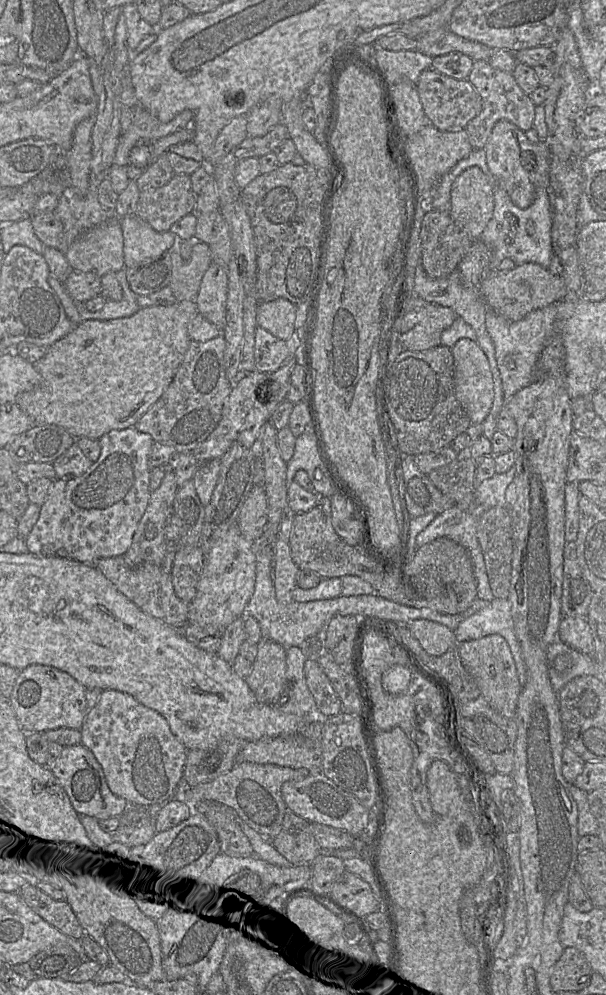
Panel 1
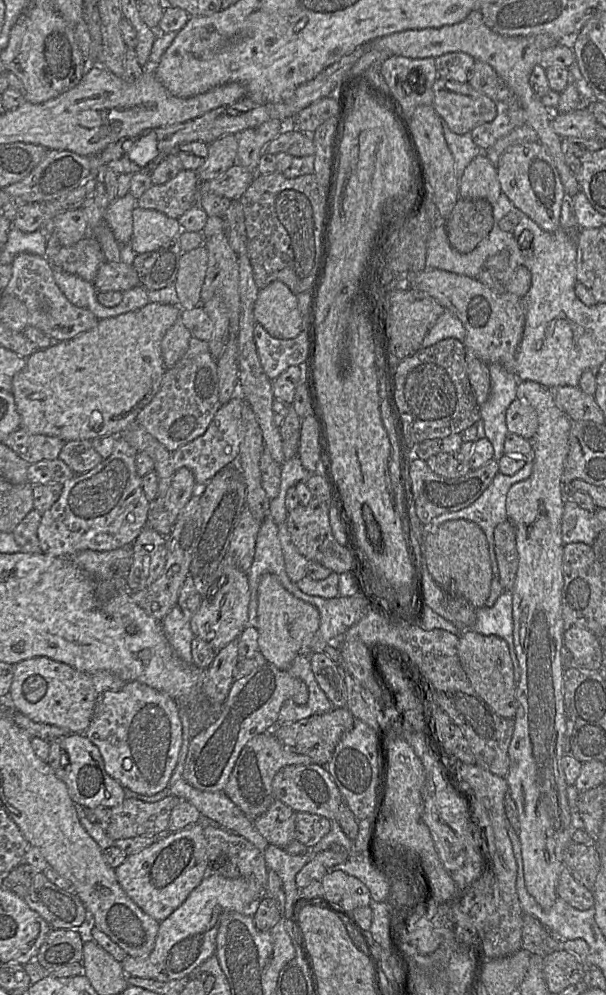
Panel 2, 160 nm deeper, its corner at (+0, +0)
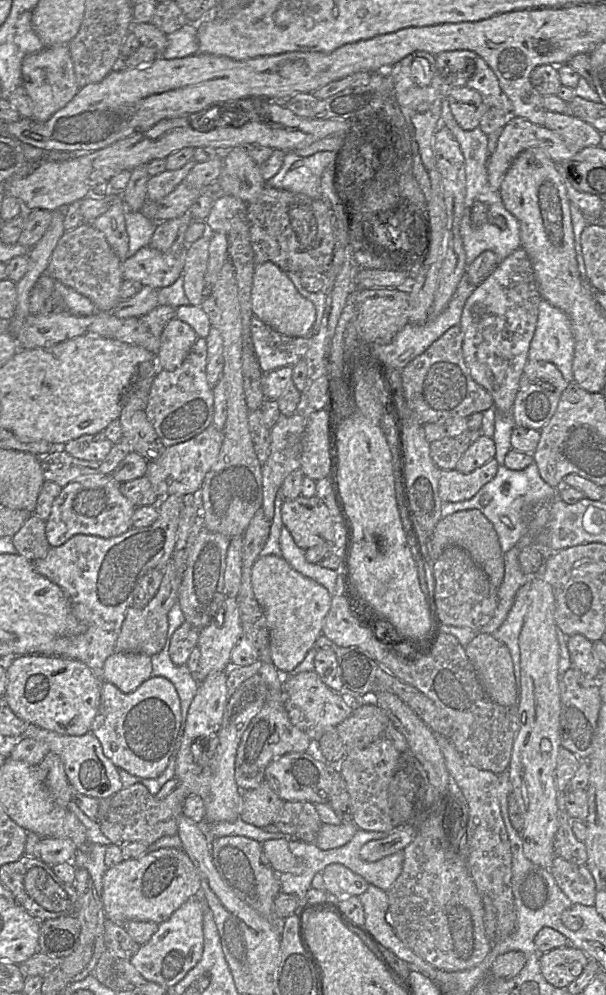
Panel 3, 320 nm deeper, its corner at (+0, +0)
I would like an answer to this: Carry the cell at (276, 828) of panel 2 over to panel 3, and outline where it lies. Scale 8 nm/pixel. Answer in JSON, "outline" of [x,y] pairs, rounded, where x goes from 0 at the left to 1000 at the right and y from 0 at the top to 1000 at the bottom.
{"outline":[[[436,784],[424,792],[401,796],[396,823],[434,832],[450,828],[469,805]]]}

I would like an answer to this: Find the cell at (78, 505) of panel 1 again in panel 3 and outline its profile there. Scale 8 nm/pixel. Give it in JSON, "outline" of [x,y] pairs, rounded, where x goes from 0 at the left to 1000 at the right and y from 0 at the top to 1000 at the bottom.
{"outline":[[[183,476],[147,477],[116,484],[104,489],[91,502],[84,517],[76,524],[76,541],[84,550],[97,550],[127,537],[155,538],[168,541],[185,541],[210,535],[218,531],[218,519],[223,509],[198,493],[198,487]]]}

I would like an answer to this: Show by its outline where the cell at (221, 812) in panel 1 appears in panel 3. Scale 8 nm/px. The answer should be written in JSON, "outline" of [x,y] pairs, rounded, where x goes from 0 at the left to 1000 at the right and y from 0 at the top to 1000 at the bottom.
{"outline":[[[368,840],[347,844],[351,868],[371,888],[386,898],[429,920],[439,923],[455,936],[465,939],[469,924],[457,922],[450,915],[454,902],[464,896],[460,877],[431,865],[432,847],[404,840]]]}

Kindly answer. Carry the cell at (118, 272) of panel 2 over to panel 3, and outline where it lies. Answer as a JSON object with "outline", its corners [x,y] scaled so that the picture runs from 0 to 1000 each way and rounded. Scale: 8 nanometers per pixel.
{"outline":[[[246,247],[234,248],[218,258],[200,263],[203,281],[231,283],[236,287],[264,290],[285,285],[300,275],[307,259],[307,250],[290,254],[267,254]]]}

